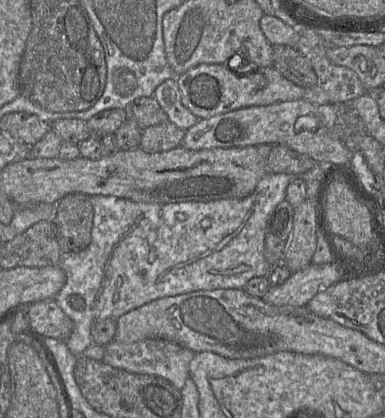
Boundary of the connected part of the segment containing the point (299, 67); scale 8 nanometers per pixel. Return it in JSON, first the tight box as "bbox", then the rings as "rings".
{"bbox":[273,45,317,88],"rings":[[[274,45],[273,68],[296,85],[304,88],[317,83],[317,75],[310,61],[293,47]]]}

